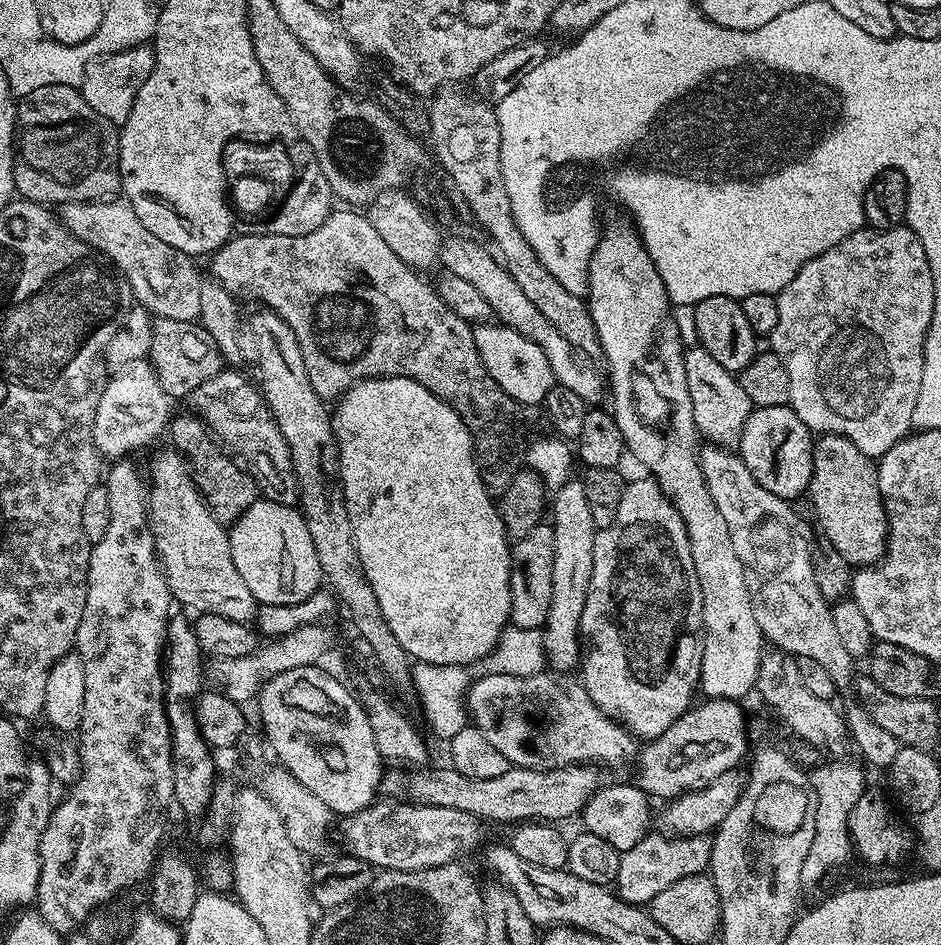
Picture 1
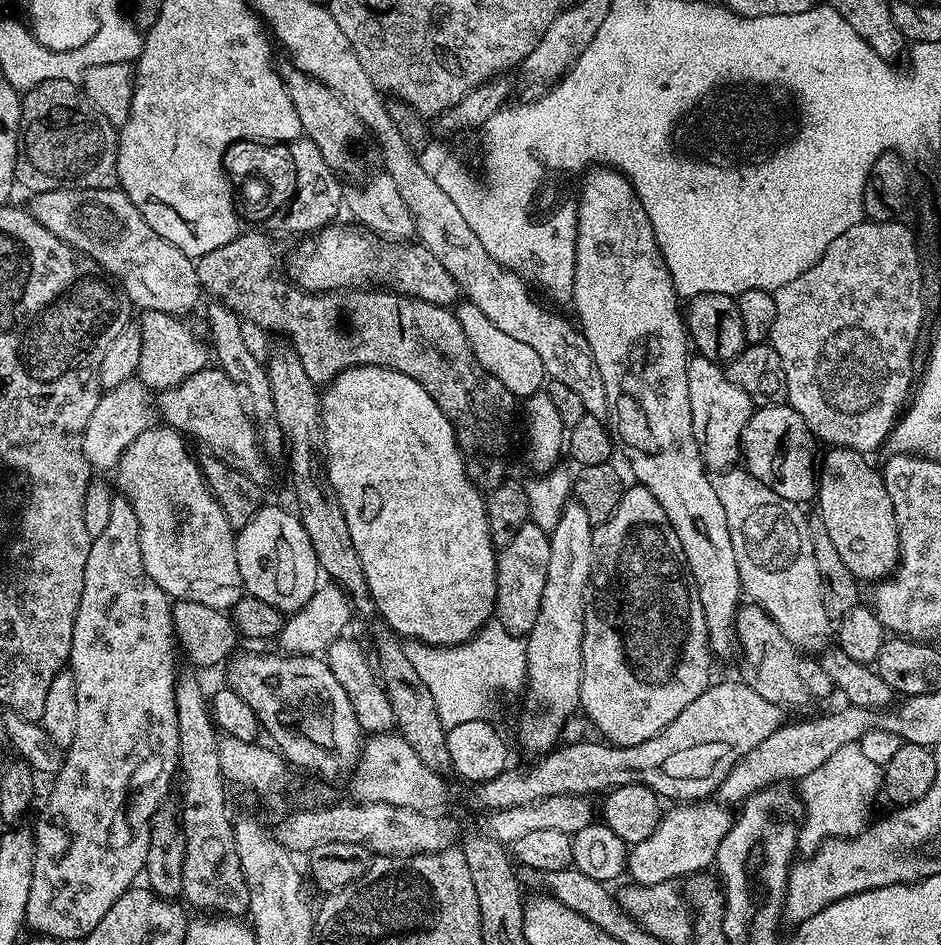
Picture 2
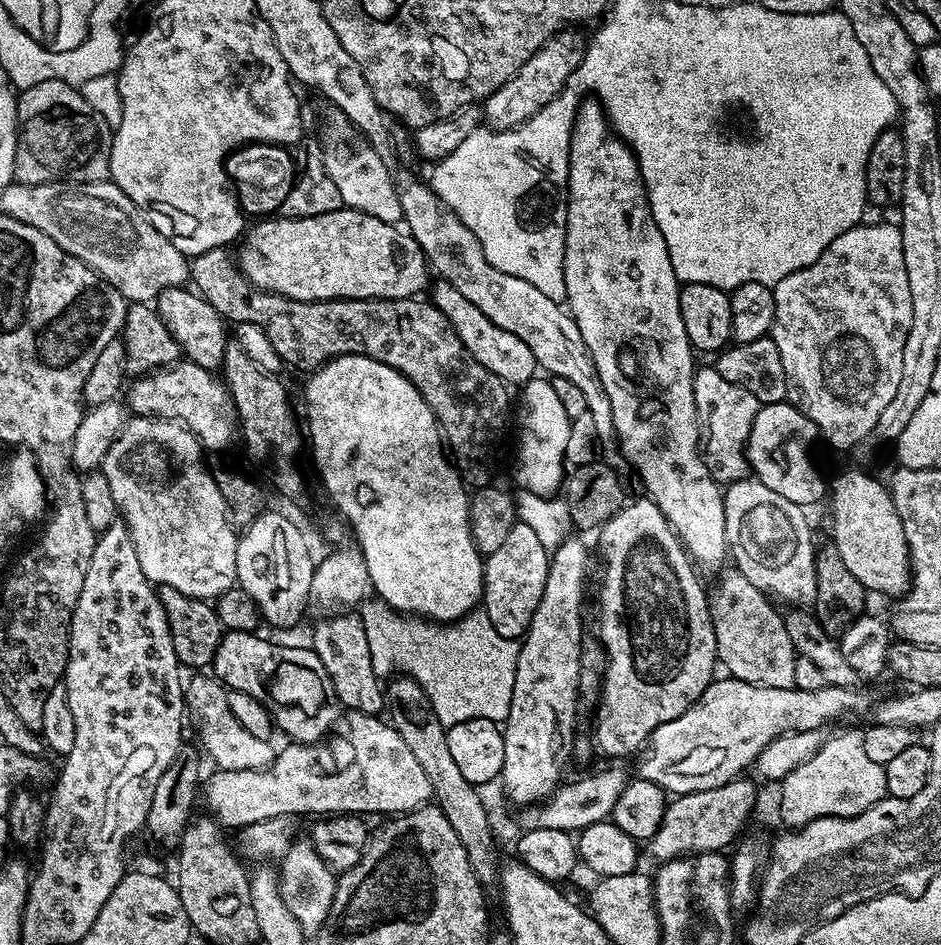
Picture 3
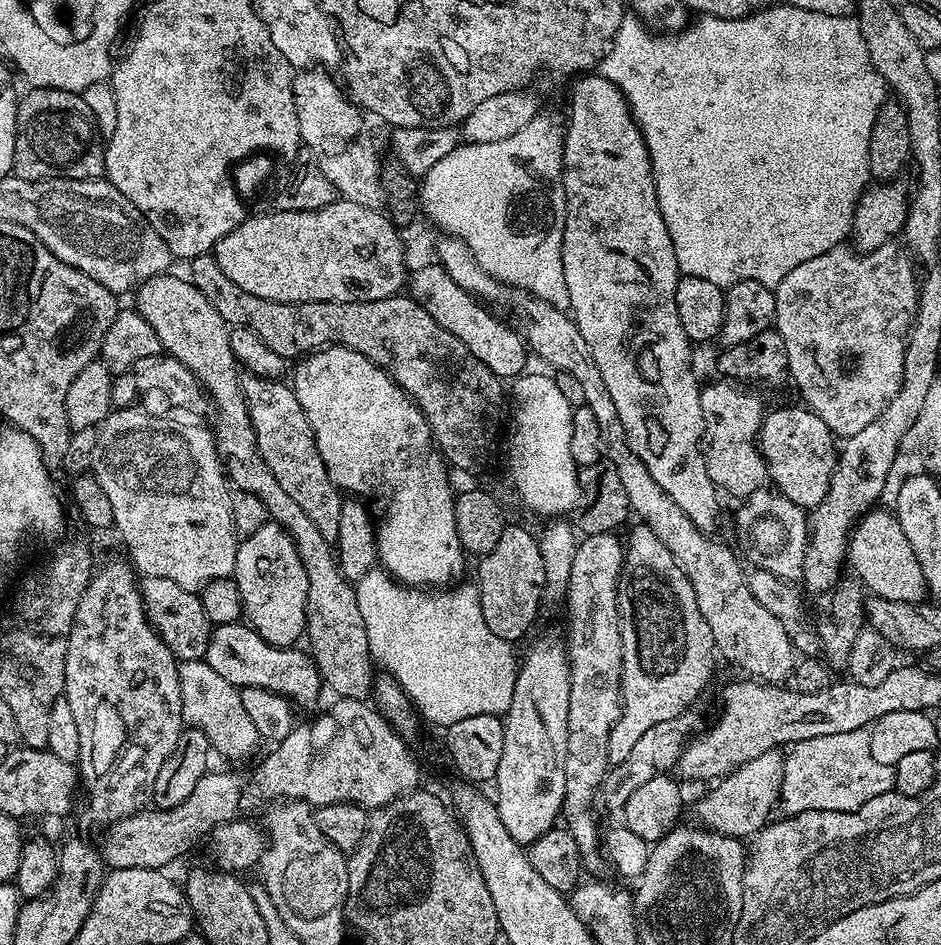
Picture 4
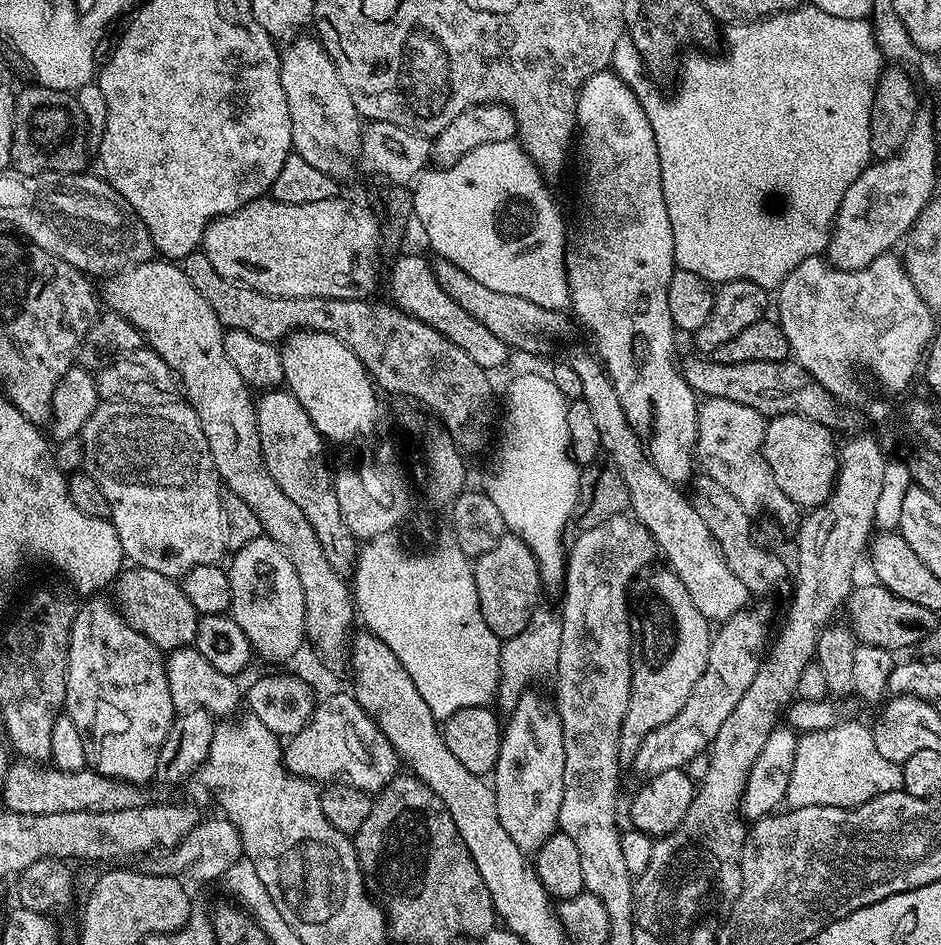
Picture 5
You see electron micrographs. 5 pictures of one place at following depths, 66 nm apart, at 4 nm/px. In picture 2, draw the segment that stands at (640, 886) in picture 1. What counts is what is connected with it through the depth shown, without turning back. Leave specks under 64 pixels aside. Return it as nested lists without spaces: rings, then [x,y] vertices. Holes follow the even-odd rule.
[[[680,802],[663,813],[646,842],[631,845],[628,853],[627,875],[647,888],[687,878],[697,872],[711,869],[716,862],[718,846],[732,828],[733,813],[720,802]]]

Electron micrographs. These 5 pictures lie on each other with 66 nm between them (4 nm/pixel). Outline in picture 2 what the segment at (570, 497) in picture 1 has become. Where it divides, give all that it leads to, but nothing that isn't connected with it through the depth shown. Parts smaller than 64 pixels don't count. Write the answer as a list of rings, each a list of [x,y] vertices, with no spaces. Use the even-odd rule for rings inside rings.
[[[570,502],[562,510],[562,518],[558,518],[558,526],[550,533],[550,566],[546,566],[546,587],[542,590],[542,606],[538,610],[538,622],[534,622],[534,630],[530,630],[526,637],[528,649],[526,650],[526,662],[528,663],[528,677],[526,679],[526,693],[528,697],[524,700],[524,717],[520,720],[520,744],[528,752],[540,752],[547,754],[561,743],[560,731],[564,728],[564,723],[571,718],[580,708],[580,687],[582,686],[582,630],[584,629],[584,609],[590,603],[590,585],[594,580],[594,565],[596,562],[596,547],[592,544],[592,533],[594,525],[590,517],[586,514],[585,507],[577,502]]]

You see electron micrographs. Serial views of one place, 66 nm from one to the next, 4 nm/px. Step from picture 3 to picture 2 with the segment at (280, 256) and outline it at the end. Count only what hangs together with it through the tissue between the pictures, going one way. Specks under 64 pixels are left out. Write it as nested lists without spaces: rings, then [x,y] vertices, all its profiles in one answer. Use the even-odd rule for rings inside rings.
[[[333,222],[320,229],[315,233],[313,240],[316,241],[313,244],[304,244],[297,250],[296,265],[293,266],[291,275],[300,288],[313,292],[338,292],[371,285],[371,280],[381,280],[385,289],[395,290],[406,296],[416,296],[420,300],[428,300],[431,304],[452,306],[461,299],[460,287],[450,276],[446,266],[442,266],[442,262],[438,262],[438,258],[434,258],[434,254],[430,254],[430,250],[426,250],[423,245],[414,242],[393,242],[377,236],[375,232],[369,232],[363,226],[340,223]]]

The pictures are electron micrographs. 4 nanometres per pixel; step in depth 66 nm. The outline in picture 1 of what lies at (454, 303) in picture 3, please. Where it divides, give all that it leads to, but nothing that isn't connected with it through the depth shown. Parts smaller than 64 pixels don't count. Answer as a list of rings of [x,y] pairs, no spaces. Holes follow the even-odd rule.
[[[481,322],[473,327],[474,342],[478,346],[478,354],[490,370],[490,378],[510,394],[517,404],[527,406],[527,404],[543,405],[546,394],[554,383],[550,362],[546,362],[546,354],[530,338],[518,334],[518,330],[507,328],[499,322]]]

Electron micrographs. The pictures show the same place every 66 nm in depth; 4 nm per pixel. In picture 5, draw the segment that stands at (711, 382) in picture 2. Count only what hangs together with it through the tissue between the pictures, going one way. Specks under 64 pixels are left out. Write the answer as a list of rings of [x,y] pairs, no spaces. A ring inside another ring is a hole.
[[[707,397],[696,409],[696,450],[694,460],[697,465],[700,464],[703,475],[714,478],[714,482],[718,482],[718,486],[722,486],[726,490],[730,490],[730,494],[734,494],[734,498],[738,498],[738,502],[743,508],[748,509],[749,513],[768,511],[774,519],[780,524],[795,525],[798,520],[798,506],[790,498],[786,498],[786,494],[782,494],[782,490],[778,486],[778,482],[774,482],[774,470],[770,470],[770,466],[764,457],[764,430],[766,427],[766,417],[758,410],[754,410],[750,406],[742,406],[742,402],[732,402],[730,398],[714,398]]]

